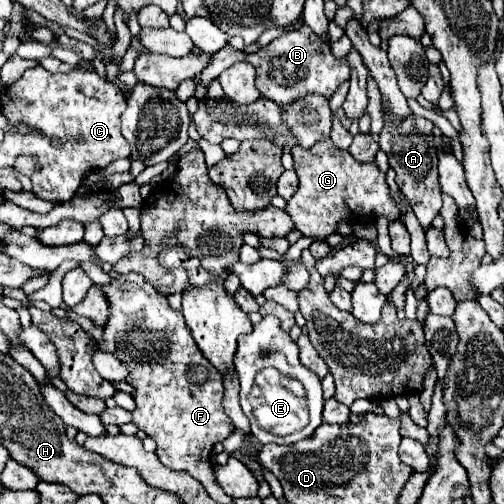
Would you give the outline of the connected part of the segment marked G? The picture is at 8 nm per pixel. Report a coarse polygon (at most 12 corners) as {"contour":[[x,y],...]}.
{"contour":[[332,140],[292,148],[298,192],[286,214],[326,238],[340,218],[400,212],[374,162]]}

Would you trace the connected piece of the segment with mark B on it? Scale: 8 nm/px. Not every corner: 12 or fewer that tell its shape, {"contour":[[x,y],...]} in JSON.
{"contour":[[308,26],[238,62],[280,106],[350,78],[348,62]]}

